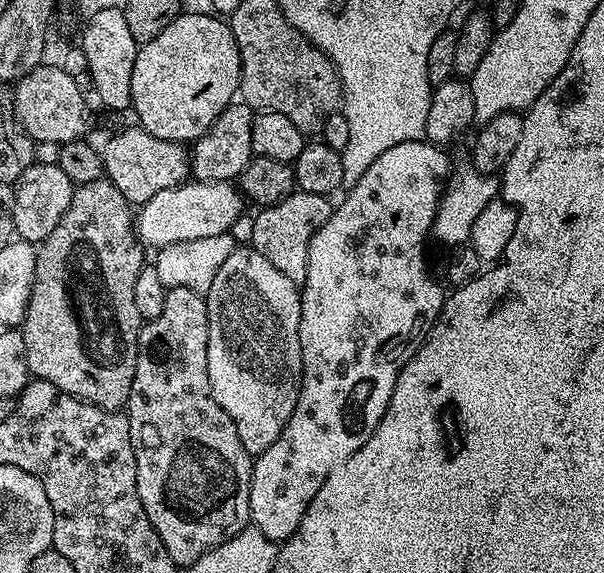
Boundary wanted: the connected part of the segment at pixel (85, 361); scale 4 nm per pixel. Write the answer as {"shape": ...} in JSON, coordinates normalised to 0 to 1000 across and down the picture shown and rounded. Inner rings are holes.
{"shape":[[[174,311],[127,323],[113,366],[99,380],[99,387],[93,387],[93,401],[86,401],[86,408],[79,408],[79,415],[61,428],[50,524],[45,527],[43,551],[33,567],[33,578],[40,590],[40,611],[46,618],[46,646],[55,661],[86,667],[86,674],[106,681],[106,688],[119,688],[126,695],[142,698],[167,712],[195,716],[214,700],[225,646],[225,625],[228,623],[228,579],[238,564],[225,543],[224,525],[225,483],[232,480],[232,471],[238,464],[235,440],[238,442],[238,433],[225,403],[225,377],[219,368],[217,356],[205,346],[205,339],[199,339],[199,332],[192,332],[192,325]]]}

